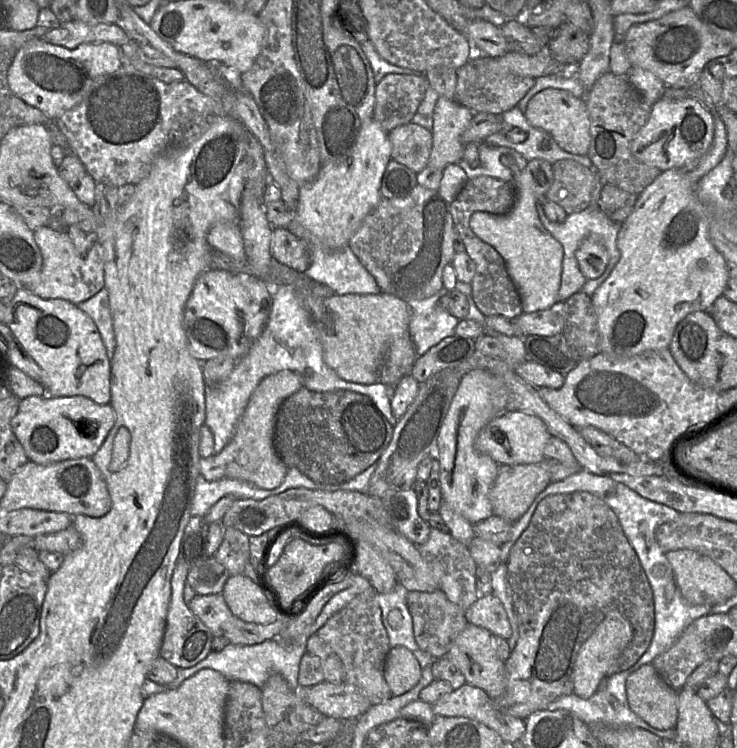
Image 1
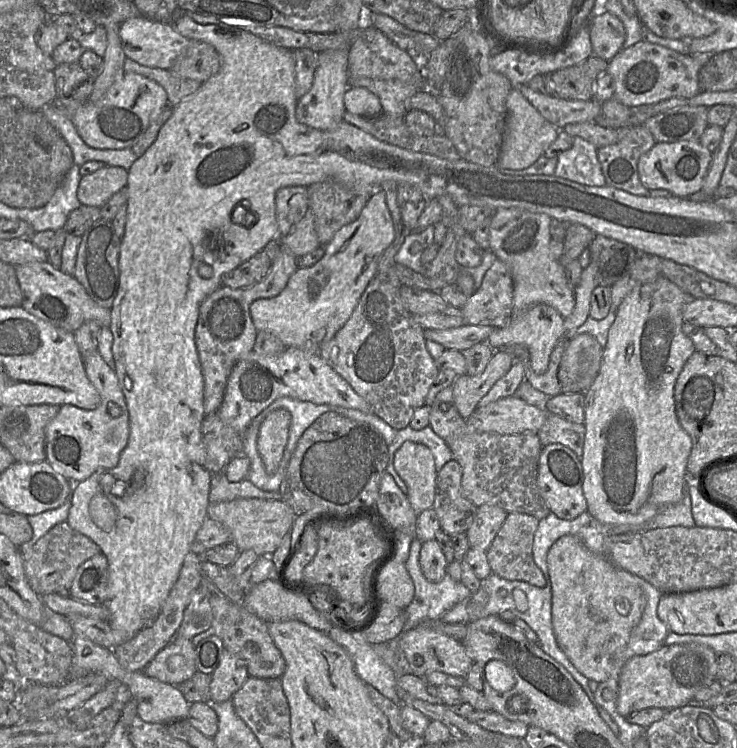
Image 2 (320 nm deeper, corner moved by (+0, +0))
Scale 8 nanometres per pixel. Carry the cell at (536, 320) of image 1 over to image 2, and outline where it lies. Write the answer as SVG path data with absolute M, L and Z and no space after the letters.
M464 325L445 330L428 329L424 331L424 336L426 340L435 341L445 349L462 351L487 341L495 330L493 326Z

